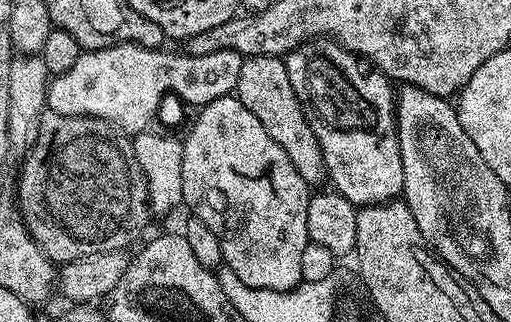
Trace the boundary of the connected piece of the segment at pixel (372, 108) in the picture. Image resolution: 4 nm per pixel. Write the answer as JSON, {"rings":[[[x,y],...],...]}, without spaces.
{"rings":[[[327,39],[299,45],[294,52],[287,54],[286,64],[290,87],[294,87],[294,95],[298,95],[300,106],[322,147],[331,188],[357,207],[397,200],[404,192],[404,172],[396,138],[393,82],[375,68],[366,68],[365,62],[356,54]]]}

